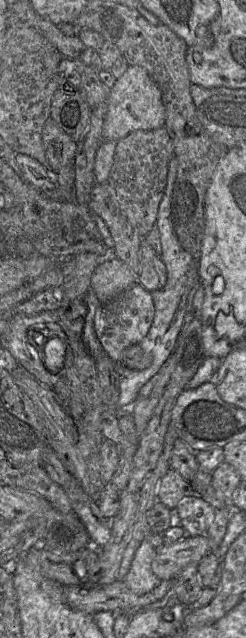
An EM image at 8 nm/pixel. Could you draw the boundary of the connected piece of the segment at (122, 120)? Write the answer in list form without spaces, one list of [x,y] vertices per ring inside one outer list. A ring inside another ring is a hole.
[[[129,66],[108,92],[102,140],[119,141],[138,130],[150,131],[165,125],[165,107],[161,90],[140,66]]]

